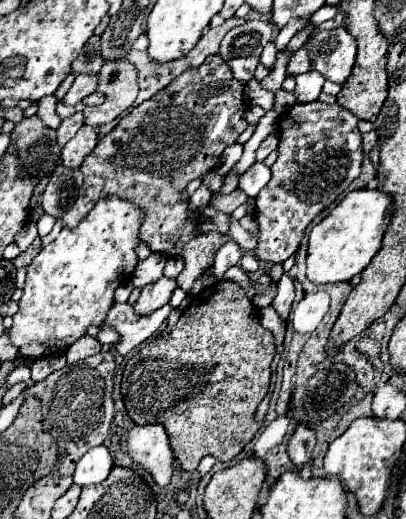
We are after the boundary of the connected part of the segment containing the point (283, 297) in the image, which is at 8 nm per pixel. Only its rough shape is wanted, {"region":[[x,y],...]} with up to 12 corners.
{"region":[[284,273],[272,307],[282,321],[294,303],[294,281]]}

